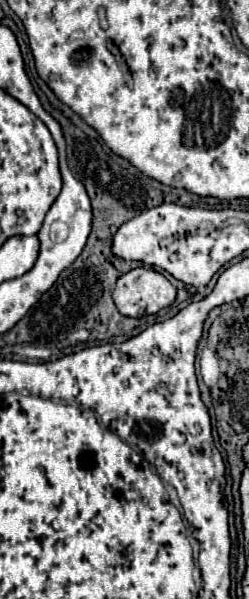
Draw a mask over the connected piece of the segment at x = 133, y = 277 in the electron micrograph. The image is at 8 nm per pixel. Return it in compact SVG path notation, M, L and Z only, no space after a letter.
M135 267L123 273L113 289L113 301L121 315L155 315L175 301L177 289L155 269Z

